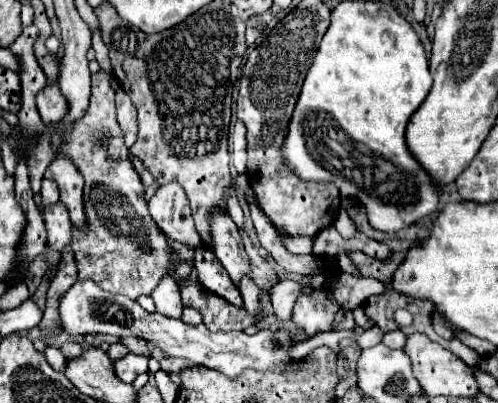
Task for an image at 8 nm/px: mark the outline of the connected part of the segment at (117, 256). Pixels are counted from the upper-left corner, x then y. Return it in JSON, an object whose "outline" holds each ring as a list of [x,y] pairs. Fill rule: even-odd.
{"outline":[[[103,71],[95,73],[91,77],[93,89],[91,89],[91,105],[85,113],[85,117],[81,121],[77,121],[77,125],[73,125],[73,129],[69,131],[67,143],[58,150],[54,150],[49,143],[49,133],[45,131],[45,137],[39,137],[29,153],[27,153],[27,167],[29,175],[31,175],[31,187],[35,189],[35,193],[39,193],[41,182],[44,177],[46,168],[51,164],[58,152],[67,153],[75,167],[81,171],[83,179],[85,179],[85,189],[83,189],[83,203],[85,203],[85,221],[87,227],[75,227],[73,225],[73,241],[71,247],[75,251],[75,259],[77,259],[77,269],[79,269],[79,277],[89,277],[93,281],[97,281],[97,285],[101,285],[101,289],[111,291],[111,293],[119,293],[136,301],[141,295],[151,295],[151,291],[157,287],[161,277],[169,275],[173,277],[177,265],[181,263],[181,259],[177,257],[177,253],[167,245],[167,237],[161,233],[161,229],[157,227],[157,223],[153,221],[153,217],[149,215],[147,209],[147,201],[145,201],[145,187],[141,177],[137,175],[131,159],[129,159],[129,151],[123,143],[121,137],[121,129],[117,125],[117,117],[115,117],[115,91],[109,87],[111,77]]]}

